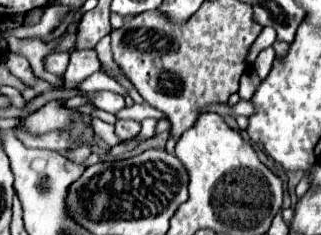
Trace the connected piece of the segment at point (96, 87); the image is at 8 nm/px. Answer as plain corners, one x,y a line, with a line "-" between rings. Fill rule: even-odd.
96,71
94,75
90,75
88,79
84,79
77,88
81,91
104,91
104,89
110,89
114,93
120,93
120,95
128,95
128,89
122,87
120,83
116,83
112,77
106,77
102,71

